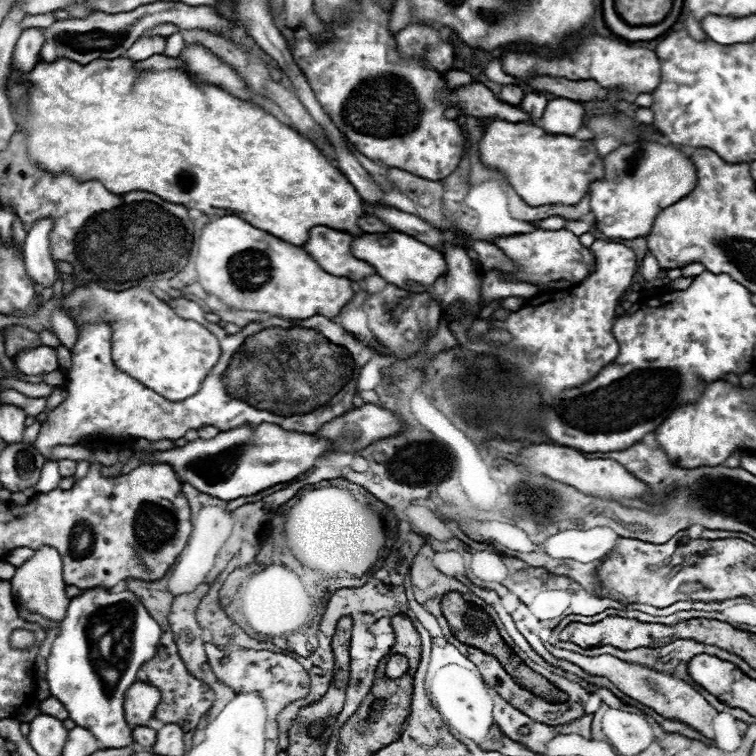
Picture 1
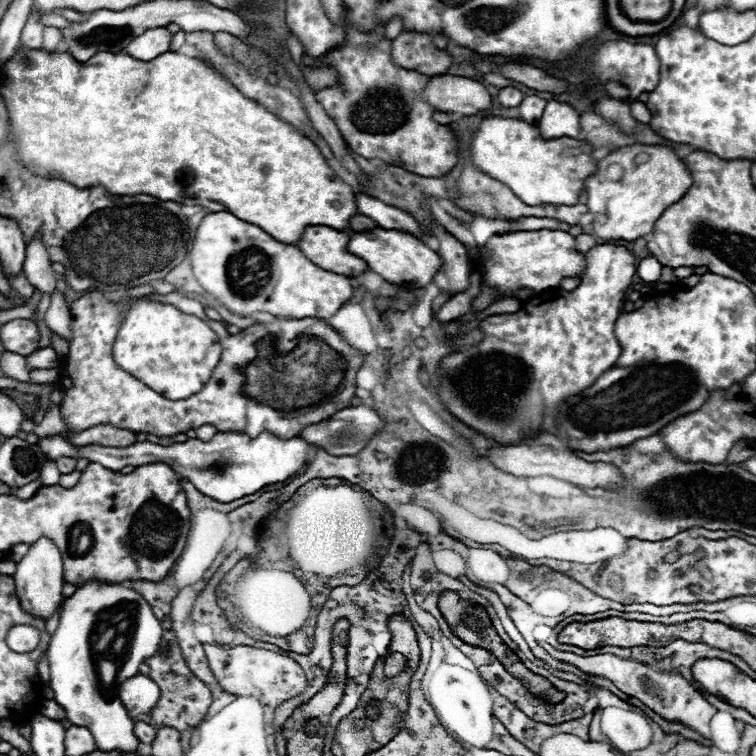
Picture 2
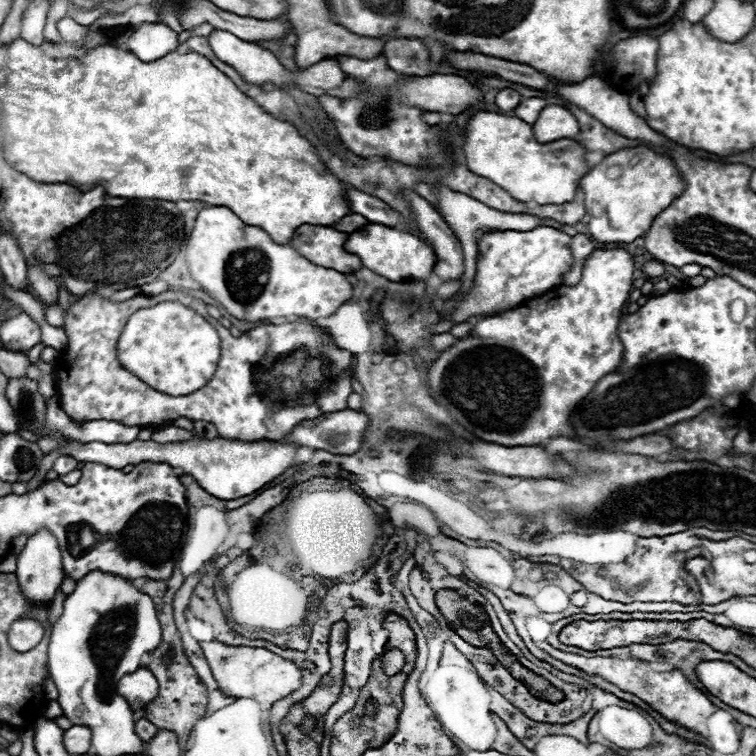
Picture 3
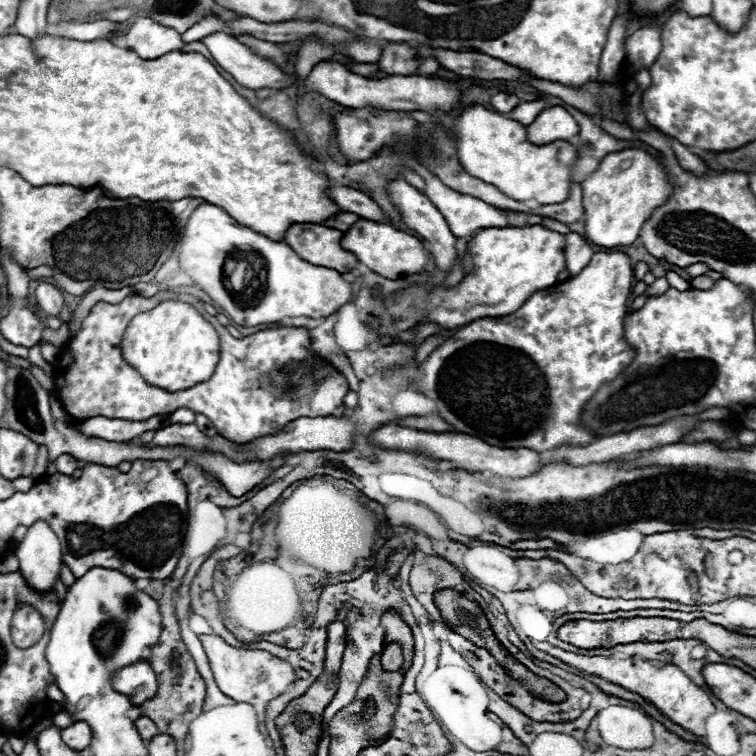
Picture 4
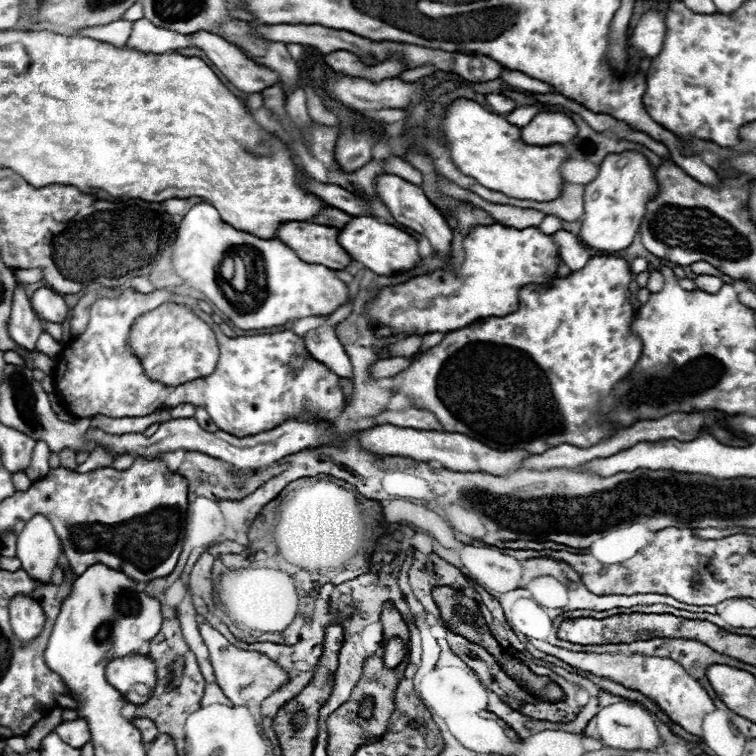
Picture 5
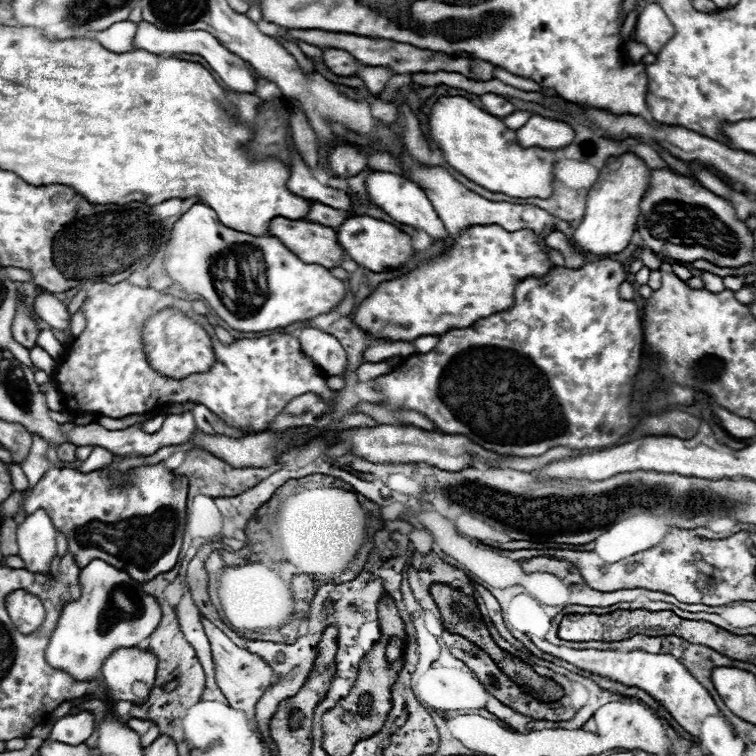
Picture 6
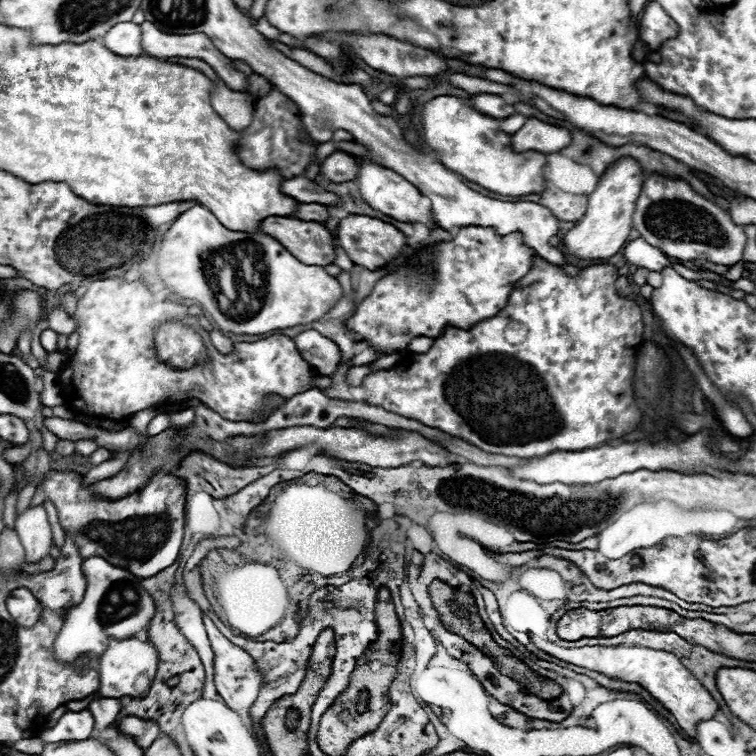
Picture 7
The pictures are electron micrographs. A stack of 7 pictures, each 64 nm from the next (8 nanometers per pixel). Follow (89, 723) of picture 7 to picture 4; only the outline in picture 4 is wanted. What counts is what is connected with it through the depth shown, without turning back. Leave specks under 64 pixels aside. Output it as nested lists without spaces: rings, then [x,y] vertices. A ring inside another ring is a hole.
[[[74,722],[72,726],[60,732],[62,732],[62,740],[66,742],[66,746],[70,746],[76,752],[82,752],[84,748],[90,746],[90,728],[86,722]]]

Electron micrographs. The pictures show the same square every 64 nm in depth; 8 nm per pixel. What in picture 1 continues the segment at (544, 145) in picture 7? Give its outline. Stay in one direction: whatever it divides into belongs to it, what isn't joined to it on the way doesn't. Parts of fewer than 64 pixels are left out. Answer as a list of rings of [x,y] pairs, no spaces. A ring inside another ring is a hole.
[[[554,98],[548,102],[538,122],[548,134],[574,136],[584,124],[584,106],[570,98]]]

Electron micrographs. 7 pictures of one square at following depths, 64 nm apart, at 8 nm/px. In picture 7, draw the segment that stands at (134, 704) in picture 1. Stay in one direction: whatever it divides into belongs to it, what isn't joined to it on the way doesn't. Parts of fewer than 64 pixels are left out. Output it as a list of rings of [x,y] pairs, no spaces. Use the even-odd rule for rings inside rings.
[[[130,638],[122,642],[110,640],[108,650],[98,660],[98,674],[100,674],[98,694],[104,698],[146,696],[150,684],[154,682],[156,668],[158,668],[158,654],[150,642],[140,642],[138,638]]]

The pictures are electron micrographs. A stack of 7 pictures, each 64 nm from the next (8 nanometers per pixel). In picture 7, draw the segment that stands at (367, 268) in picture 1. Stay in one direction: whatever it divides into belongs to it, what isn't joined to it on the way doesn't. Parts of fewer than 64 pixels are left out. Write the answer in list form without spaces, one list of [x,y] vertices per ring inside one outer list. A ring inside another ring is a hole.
[[[272,216],[262,222],[262,232],[276,238],[290,254],[304,264],[334,264],[334,238],[320,222],[302,222],[298,218]]]

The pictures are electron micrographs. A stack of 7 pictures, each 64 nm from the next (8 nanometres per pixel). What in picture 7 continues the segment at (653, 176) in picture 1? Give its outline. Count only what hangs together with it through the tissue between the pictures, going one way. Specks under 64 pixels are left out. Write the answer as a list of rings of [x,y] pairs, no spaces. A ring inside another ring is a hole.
[[[620,158],[618,162],[614,162],[614,166],[608,166],[606,172],[600,176],[594,192],[588,196],[586,214],[572,230],[568,230],[568,234],[562,236],[564,252],[580,260],[588,260],[588,258],[606,260],[618,254],[628,242],[636,200],[642,192],[644,180],[646,174],[642,172],[642,166],[634,158]]]

